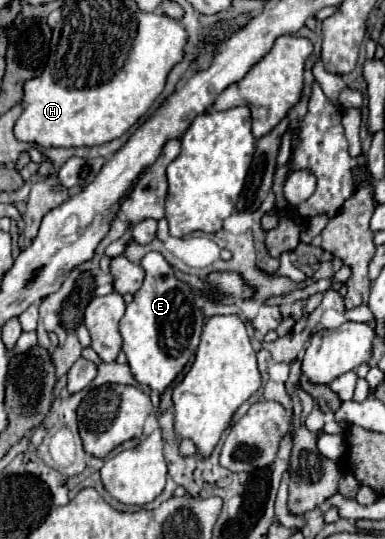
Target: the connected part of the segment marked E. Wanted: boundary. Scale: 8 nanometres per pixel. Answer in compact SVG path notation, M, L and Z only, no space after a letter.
M148 252L140 260L140 266L146 272L142 288L134 294L134 300L126 304L126 314L120 320L120 334L124 340L122 350L128 358L128 364L136 382L150 386L156 392L164 392L166 386L172 384L176 374L186 366L190 356L196 352L196 346L200 342L200 332L204 326L204 316L196 302L196 296L192 294L192 288L176 276L174 268L166 262L166 258L160 252Z

